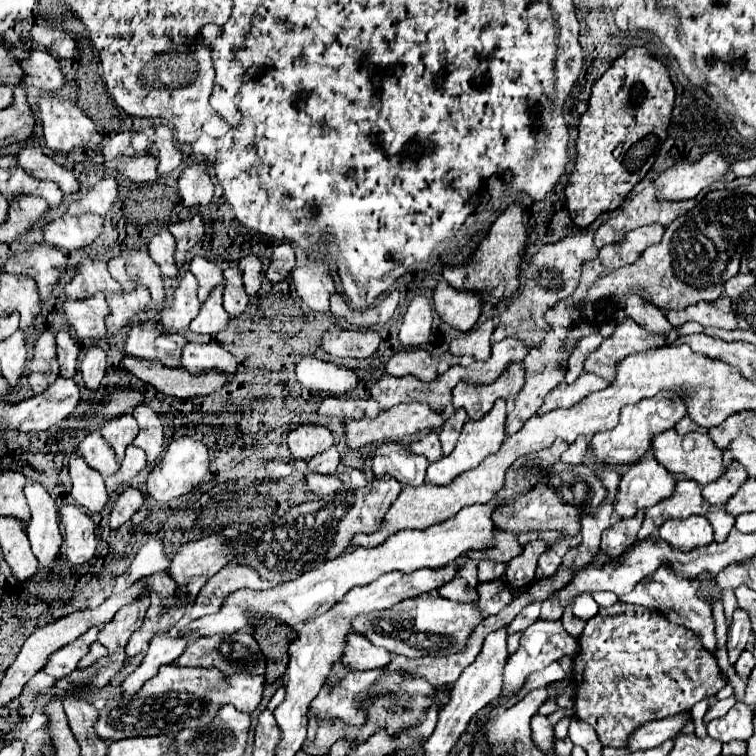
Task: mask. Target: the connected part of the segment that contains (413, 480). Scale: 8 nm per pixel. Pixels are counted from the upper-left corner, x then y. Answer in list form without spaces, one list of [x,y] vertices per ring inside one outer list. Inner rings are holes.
[[[388,442],[380,445],[373,452],[371,465],[376,477],[392,475],[402,485],[417,487],[424,481],[428,461],[424,461],[424,457],[414,455],[399,444]],[[386,455],[394,455],[394,457],[388,457],[394,461],[386,461]]]

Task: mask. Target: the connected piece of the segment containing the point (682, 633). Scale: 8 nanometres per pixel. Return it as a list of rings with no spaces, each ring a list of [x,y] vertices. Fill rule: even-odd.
[[[618,601],[612,607],[600,607],[600,611],[586,621],[578,645],[580,649],[574,657],[574,711],[578,719],[594,727],[604,747],[624,747],[626,737],[638,725],[688,711],[696,701],[716,695],[726,685],[716,659],[700,647],[698,633],[692,633],[690,629],[668,621],[662,613],[640,605]]]

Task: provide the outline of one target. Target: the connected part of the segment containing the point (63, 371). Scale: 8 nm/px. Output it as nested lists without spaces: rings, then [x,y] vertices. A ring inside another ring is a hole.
[[[68,331],[56,333],[56,355],[58,355],[58,365],[60,365],[60,377],[74,377],[78,345],[72,341]]]

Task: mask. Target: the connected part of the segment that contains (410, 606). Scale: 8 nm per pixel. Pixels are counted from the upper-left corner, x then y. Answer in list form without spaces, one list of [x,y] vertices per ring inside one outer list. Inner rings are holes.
[[[422,593],[404,599],[390,609],[376,611],[352,621],[352,631],[364,633],[374,645],[388,649],[394,655],[424,657],[424,655],[452,655],[464,649],[472,629],[482,621],[480,609],[468,603],[456,603],[440,597],[438,593]]]

